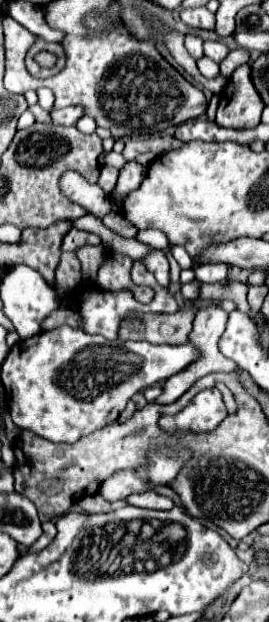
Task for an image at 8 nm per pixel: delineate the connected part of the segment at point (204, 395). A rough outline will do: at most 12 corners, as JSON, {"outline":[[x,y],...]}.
{"outline":[[217,388],[199,392],[177,416],[161,418],[173,432],[215,430],[227,416]]}

